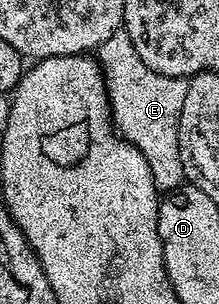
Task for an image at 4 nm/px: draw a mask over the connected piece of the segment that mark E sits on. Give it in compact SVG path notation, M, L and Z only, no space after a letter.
M122 28L99 45L97 61L107 79L111 120L119 137L133 143L146 156L160 191L180 189L185 179L179 151L179 121L181 108L185 105L188 79L153 72L153 68L137 56L133 40L129 40L126 30Z

